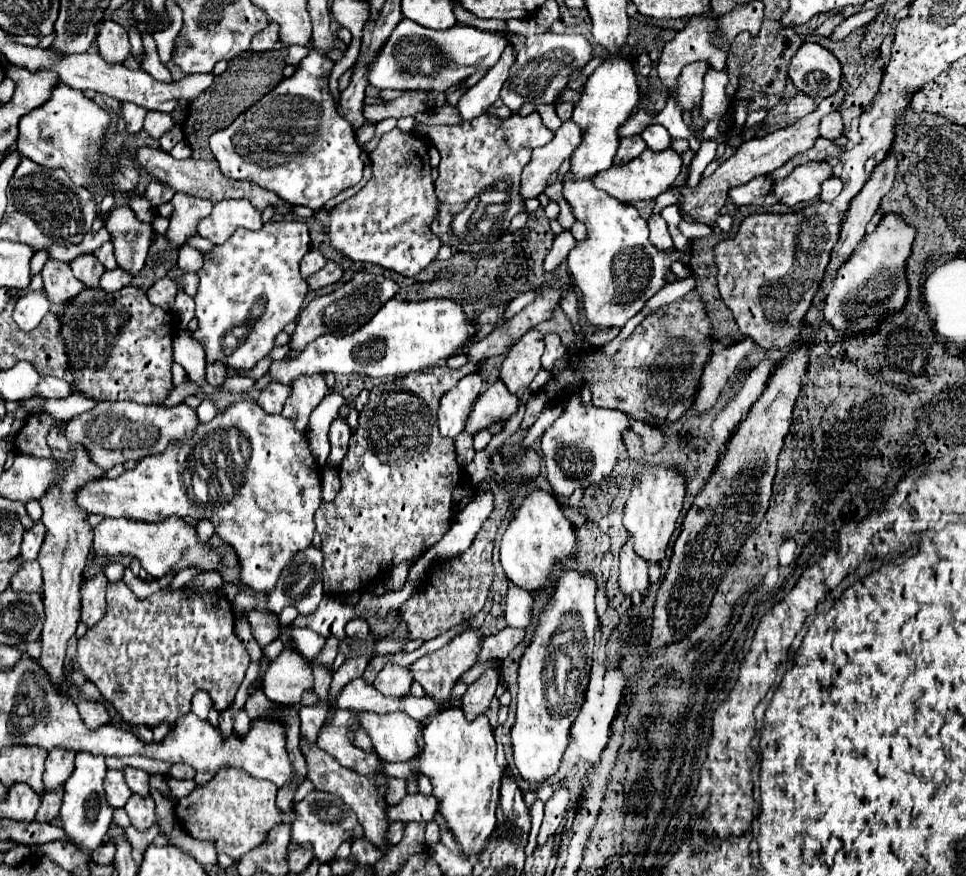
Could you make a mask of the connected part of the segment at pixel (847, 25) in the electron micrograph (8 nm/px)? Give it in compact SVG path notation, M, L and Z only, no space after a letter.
M879 7L869 9L869 11L863 11L863 13L857 13L857 15L845 19L839 27L835 27L835 31L829 35L829 39L833 39L833 41L841 41L841 39L845 39L851 31L855 31L855 29L867 25L869 21L873 21L873 17L875 17L877 13L879 13Z

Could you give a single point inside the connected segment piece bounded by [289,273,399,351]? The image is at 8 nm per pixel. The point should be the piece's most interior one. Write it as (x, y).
(351, 306)

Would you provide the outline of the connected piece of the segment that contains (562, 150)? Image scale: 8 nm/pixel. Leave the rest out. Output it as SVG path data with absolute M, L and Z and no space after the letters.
M569 119L555 131L551 143L533 149L533 157L521 173L519 195L523 199L531 199L543 193L547 177L555 173L567 157L573 155L577 143L581 143L581 129Z

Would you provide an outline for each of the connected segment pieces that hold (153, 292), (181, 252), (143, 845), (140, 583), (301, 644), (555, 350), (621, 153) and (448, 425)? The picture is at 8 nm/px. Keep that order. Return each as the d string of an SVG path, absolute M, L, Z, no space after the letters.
M165 277L165 279L159 279L157 283L153 283L149 289L147 289L147 297L153 305L165 309L165 311L171 311L173 303L175 303L175 293L177 293L177 287L175 283Z
M184 245L178 250L177 265L184 272L196 272L203 266L203 253Z
M154 823L147 831L139 832L133 826L125 829L125 835L133 849L145 851L153 840L160 834L159 826Z
M125 569L123 581L125 581L125 585L127 585L137 597L145 599L145 597L153 595L155 591L163 589L165 585L169 585L175 575L177 575L177 571L173 569L173 575L165 575L165 579L149 579L149 581L145 581L145 579L141 579L141 577L135 577L135 575L131 573L131 569Z
M285 629L285 633L287 635L291 635L295 641L297 641L297 647L299 647L299 651L303 653L303 657L305 659L315 659L317 655L319 655L319 651L323 649L323 645L325 645L325 637L321 637L319 633L315 633L315 631L311 631L311 629L293 629L293 631L287 631Z
M545 335L545 343L547 343L547 347L545 347L545 353L543 353L543 357L541 357L541 363L543 363L543 369L551 371L551 369L553 369L553 363L555 363L563 353L567 353L567 349L563 347L563 343L561 343L561 339L559 339L557 335Z
M639 135L623 137L623 139L619 141L619 149L617 149L617 153L615 153L613 163L615 163L615 165L623 165L623 163L635 159L637 155L641 155L645 149L647 149L647 145L645 145L645 141L643 141Z
M465 375L451 391L447 391L439 401L439 431L443 437L457 437L465 419L471 413L471 405L481 391L481 375Z

